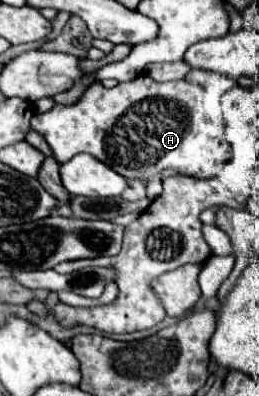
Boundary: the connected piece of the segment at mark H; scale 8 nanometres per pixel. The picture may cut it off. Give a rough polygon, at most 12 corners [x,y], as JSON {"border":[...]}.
{"border":[[145,73],[33,115],[57,163],[89,153],[151,201],[229,157],[203,87]]}

